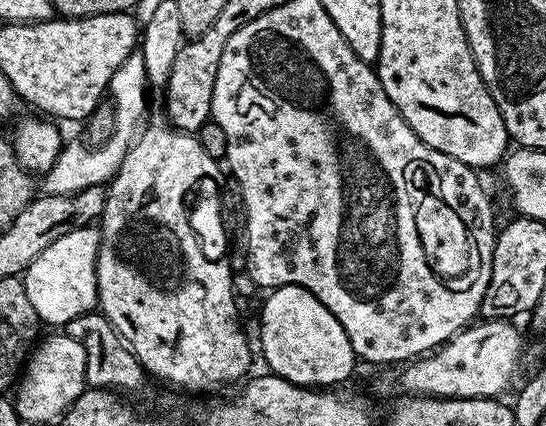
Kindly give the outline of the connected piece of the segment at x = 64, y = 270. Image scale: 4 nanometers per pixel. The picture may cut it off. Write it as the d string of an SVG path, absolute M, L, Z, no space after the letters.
M99 227L76 228L50 242L50 246L46 246L46 250L42 250L42 254L38 254L38 258L24 269L22 279L26 298L30 298L30 306L34 306L45 325L66 326L74 318L89 315L97 307L96 258L99 246Z

